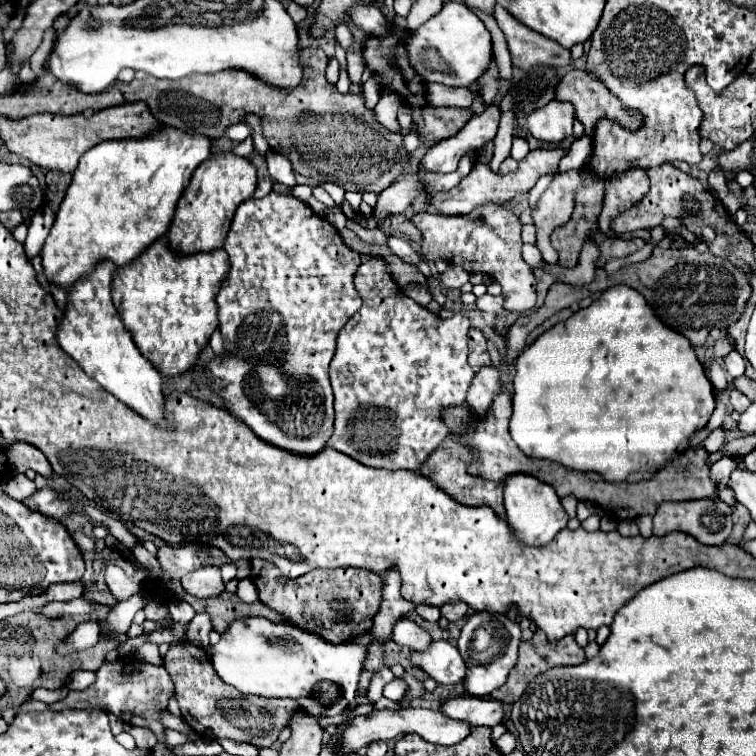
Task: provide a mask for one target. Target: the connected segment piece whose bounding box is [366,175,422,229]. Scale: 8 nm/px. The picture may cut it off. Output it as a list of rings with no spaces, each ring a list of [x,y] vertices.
[[[418,175],[408,177],[404,181],[398,181],[398,183],[392,183],[388,189],[384,189],[378,195],[378,205],[374,209],[376,217],[368,219],[366,229],[374,229],[378,223],[382,223],[386,213],[402,213],[410,205],[410,201],[416,197],[418,189],[422,189]]]

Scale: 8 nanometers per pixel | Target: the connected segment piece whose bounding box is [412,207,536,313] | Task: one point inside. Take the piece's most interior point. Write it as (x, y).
(488, 241)

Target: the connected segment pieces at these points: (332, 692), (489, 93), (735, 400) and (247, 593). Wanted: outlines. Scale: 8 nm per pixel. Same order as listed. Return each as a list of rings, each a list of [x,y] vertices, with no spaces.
[[[320,681],[314,691],[312,691],[312,697],[318,701],[318,705],[322,707],[330,707],[338,697],[342,695],[340,691],[340,685],[334,683],[334,681]]]
[[[492,61],[492,71],[488,71],[488,75],[484,75],[484,79],[480,79],[480,83],[476,83],[480,87],[480,95],[482,99],[490,105],[498,99],[498,67]]]
[[[732,389],[732,391],[730,391],[730,403],[732,403],[734,411],[742,413],[742,411],[750,405],[750,399],[748,399],[744,393],[740,393],[738,389]]]
[[[242,579],[238,583],[238,593],[236,593],[242,601],[246,603],[252,603],[252,601],[258,601],[258,595],[256,595],[256,585],[250,581],[250,579]]]

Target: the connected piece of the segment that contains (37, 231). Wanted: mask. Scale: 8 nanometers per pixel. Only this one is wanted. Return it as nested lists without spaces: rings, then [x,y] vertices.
[[[48,205],[40,207],[34,213],[34,217],[28,225],[28,237],[24,241],[24,251],[26,251],[28,259],[32,259],[34,255],[38,255],[42,251],[42,245],[50,233],[50,227],[54,225],[54,217],[56,217],[56,211]]]

